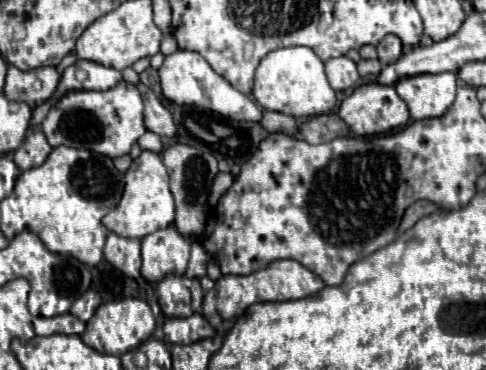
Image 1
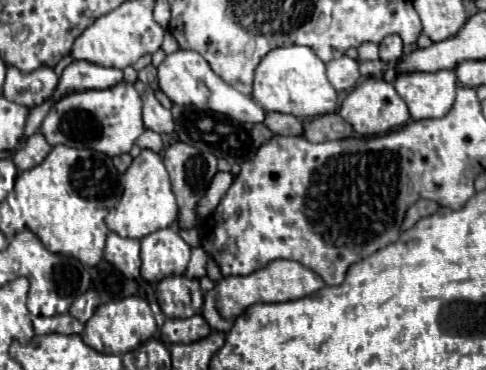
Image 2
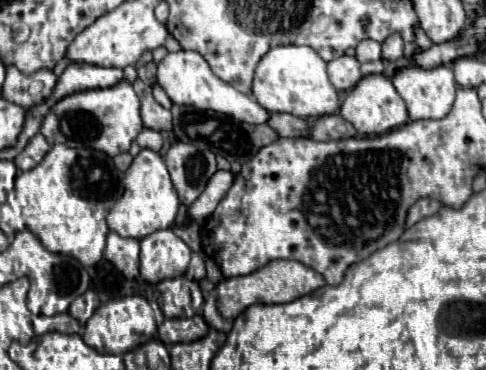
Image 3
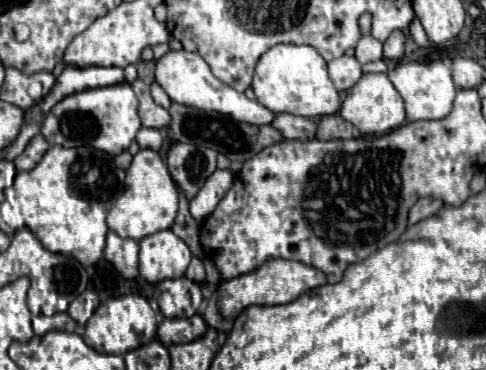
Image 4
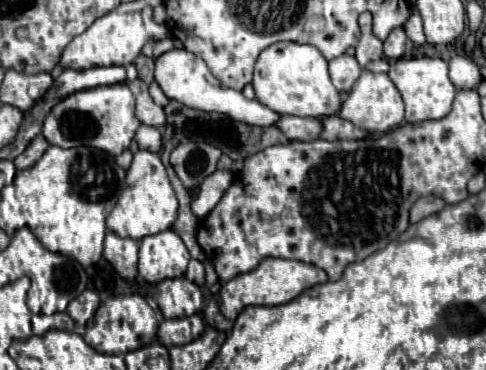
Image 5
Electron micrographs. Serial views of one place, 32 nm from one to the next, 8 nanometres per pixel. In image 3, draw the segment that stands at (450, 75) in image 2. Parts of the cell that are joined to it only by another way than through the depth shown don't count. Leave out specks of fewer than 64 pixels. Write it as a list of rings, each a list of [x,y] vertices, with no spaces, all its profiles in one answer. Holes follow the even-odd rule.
[[[416,64],[396,68],[390,74],[390,80],[398,94],[404,98],[406,108],[408,108],[408,120],[424,120],[424,118],[444,118],[456,96],[456,82],[452,76],[452,68],[446,64],[440,64],[436,68],[420,68]]]

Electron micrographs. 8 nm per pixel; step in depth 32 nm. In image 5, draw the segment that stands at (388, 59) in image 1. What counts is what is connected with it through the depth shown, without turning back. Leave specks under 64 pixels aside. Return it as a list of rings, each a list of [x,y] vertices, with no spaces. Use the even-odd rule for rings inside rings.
[[[394,28],[390,32],[390,36],[384,40],[384,54],[390,58],[390,60],[398,60],[402,58],[404,54],[404,44],[406,44],[406,34],[404,34],[404,28]]]

